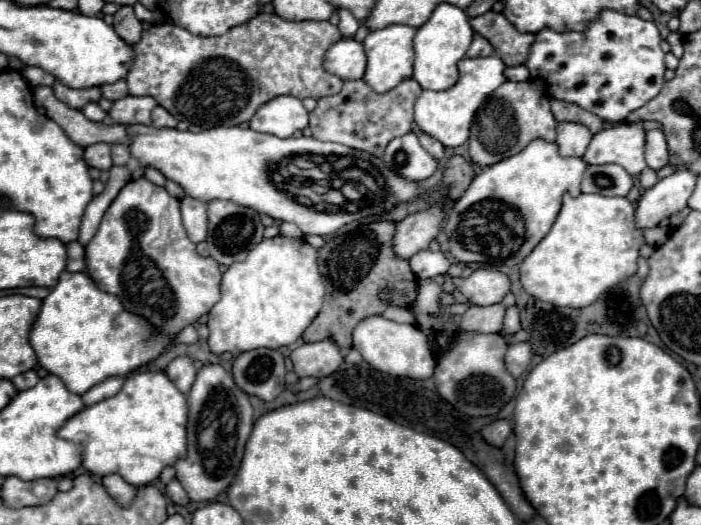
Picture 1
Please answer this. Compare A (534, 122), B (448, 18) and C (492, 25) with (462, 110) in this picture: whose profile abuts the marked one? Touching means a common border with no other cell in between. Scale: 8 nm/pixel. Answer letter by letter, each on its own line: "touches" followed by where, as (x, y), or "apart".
A: touches (477, 110)
B: touches (453, 84)
C: touches (501, 59)

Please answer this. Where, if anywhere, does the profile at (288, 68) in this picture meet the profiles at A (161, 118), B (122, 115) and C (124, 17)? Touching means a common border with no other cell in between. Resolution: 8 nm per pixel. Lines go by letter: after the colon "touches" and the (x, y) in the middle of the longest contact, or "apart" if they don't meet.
A: touches (168, 111)
B: touches (145, 95)
C: touches (139, 38)

